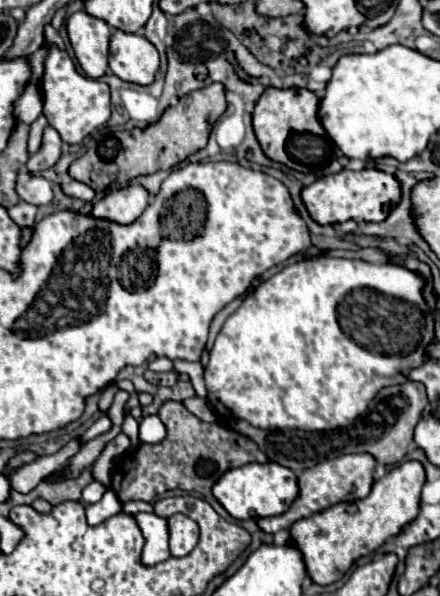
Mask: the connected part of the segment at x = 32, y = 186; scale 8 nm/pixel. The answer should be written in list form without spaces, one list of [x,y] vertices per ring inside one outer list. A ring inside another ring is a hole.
[[[32,176],[28,182],[18,182],[16,184],[16,192],[20,196],[20,200],[42,206],[42,204],[50,204],[52,202],[52,184],[42,178],[42,176]]]

